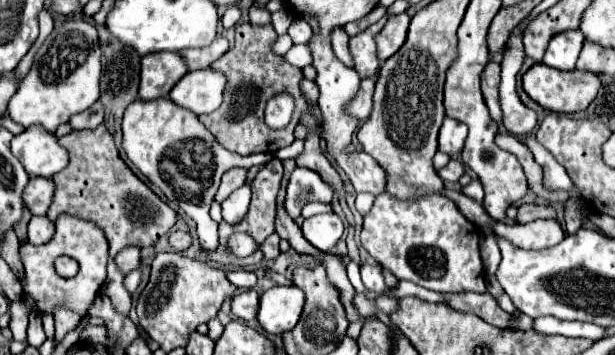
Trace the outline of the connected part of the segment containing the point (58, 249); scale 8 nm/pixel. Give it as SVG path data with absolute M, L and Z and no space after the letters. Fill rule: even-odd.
M60 215L56 219L56 233L46 245L36 247L36 245L22 243L22 247L20 247L20 255L22 255L22 263L24 263L24 271L26 271L24 291L36 299L42 313L52 313L56 305L68 305L76 313L86 315L90 303L94 301L94 297L98 295L98 291L104 285L106 265L108 265L108 257L110 257L108 249L110 249L108 239L96 223L78 219L72 215ZM60 255L68 255L80 263L80 271L76 277L72 277L72 279L58 277L58 273L54 269L54 259Z

